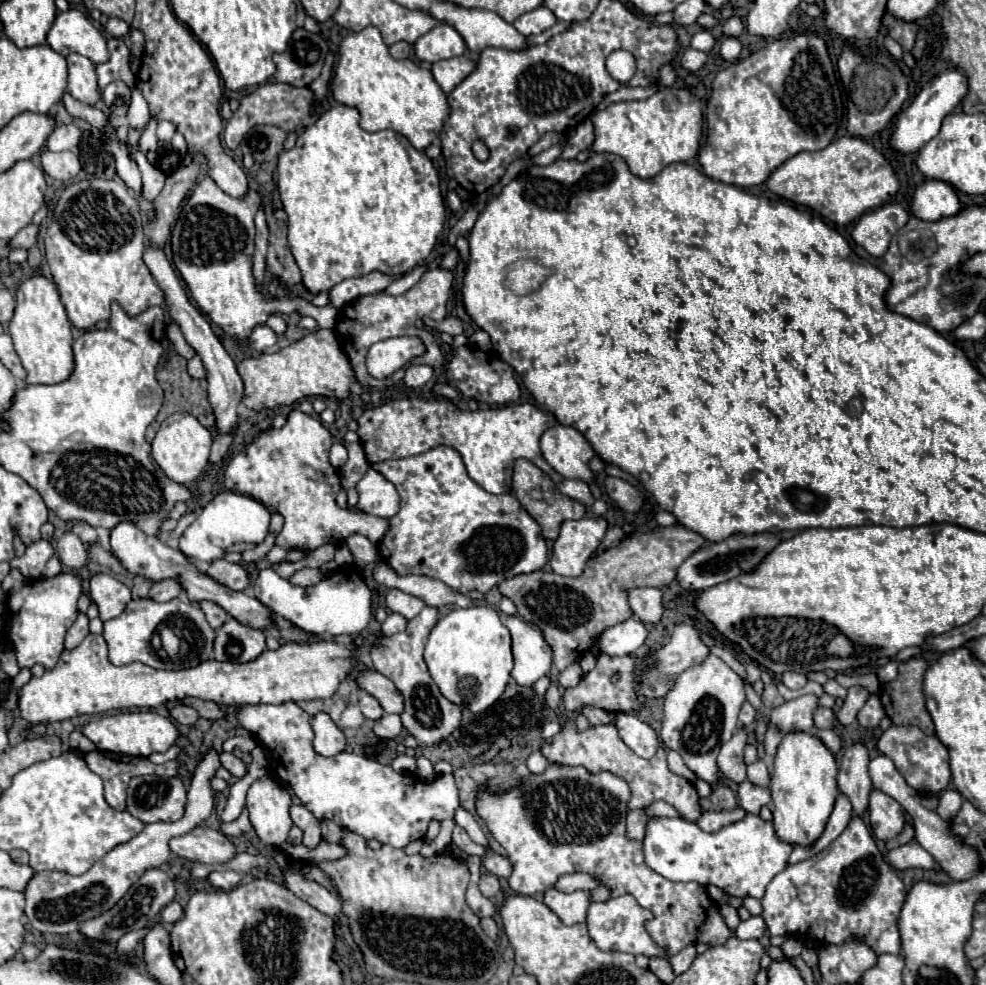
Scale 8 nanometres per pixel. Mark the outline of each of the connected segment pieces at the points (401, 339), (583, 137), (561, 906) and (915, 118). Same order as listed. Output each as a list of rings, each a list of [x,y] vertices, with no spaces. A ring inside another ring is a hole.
[[[397,336],[387,338],[369,348],[367,354],[367,372],[373,378],[385,380],[407,362],[425,354],[423,340],[417,336]]]
[[[589,120],[581,122],[581,124],[577,126],[577,130],[575,130],[575,136],[567,140],[567,144],[565,144],[565,148],[563,148],[561,158],[569,158],[569,160],[571,160],[571,158],[575,158],[579,152],[587,150],[587,148],[593,144],[593,140],[595,140],[593,124],[591,124]]]
[[[555,888],[545,892],[543,902],[567,924],[575,924],[575,922],[585,922],[585,910],[589,906],[589,892],[577,890],[571,894],[559,892]]]
[[[949,68],[945,72],[935,74],[921,88],[921,92],[915,96],[915,100],[897,116],[895,132],[891,136],[891,146],[895,150],[899,150],[901,154],[917,152],[919,148],[923,148],[925,142],[929,142],[939,132],[943,118],[947,114],[951,114],[955,110],[955,106],[961,104],[961,100],[965,98],[965,94],[967,94],[967,78],[957,68]]]

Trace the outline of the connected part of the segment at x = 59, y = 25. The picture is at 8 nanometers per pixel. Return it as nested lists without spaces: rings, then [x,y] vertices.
[[[67,10],[55,16],[55,22],[47,32],[47,44],[63,56],[77,52],[95,64],[109,60],[107,40],[79,10]]]

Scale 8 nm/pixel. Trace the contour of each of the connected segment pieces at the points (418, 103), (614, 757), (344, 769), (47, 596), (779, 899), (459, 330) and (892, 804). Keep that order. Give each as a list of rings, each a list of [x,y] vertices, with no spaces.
[[[375,26],[347,34],[341,40],[331,92],[337,102],[359,110],[361,128],[365,132],[391,128],[405,136],[417,150],[425,150],[439,136],[449,116],[447,96],[433,80],[433,74],[413,60],[395,60]]]
[[[567,720],[563,724],[561,732],[555,738],[545,740],[541,752],[543,752],[543,756],[549,762],[561,762],[561,764],[569,764],[569,766],[585,766],[587,770],[593,770],[593,772],[609,770],[609,772],[625,778],[629,782],[631,790],[633,790],[631,800],[629,800],[629,808],[631,810],[645,808],[645,806],[649,806],[655,800],[665,800],[667,804],[675,806],[691,822],[695,822],[701,816],[699,794],[695,792],[693,784],[687,778],[683,778],[679,774],[673,774],[667,768],[667,752],[665,752],[665,748],[661,746],[651,760],[639,758],[637,754],[633,754],[625,746],[625,742],[621,742],[621,738],[617,736],[617,728],[613,724],[591,726],[585,732],[581,732],[581,730],[577,730],[575,720]]]
[[[285,702],[277,706],[257,704],[257,706],[239,706],[237,712],[239,724],[249,730],[269,752],[269,774],[277,778],[283,786],[287,786],[301,804],[317,818],[317,820],[333,820],[335,824],[363,836],[365,840],[373,838],[381,844],[389,844],[393,848],[405,848],[413,840],[421,840],[427,832],[431,820],[453,820],[455,810],[459,808],[459,792],[453,780],[453,774],[441,774],[433,782],[419,780],[417,776],[399,774],[387,764],[379,764],[371,758],[353,754],[353,752],[339,752],[337,756],[325,758],[313,750],[313,730],[311,730],[311,716],[301,710],[295,702]]]
[[[61,572],[49,580],[29,580],[19,592],[7,598],[9,632],[7,642],[13,648],[21,668],[43,664],[53,668],[61,650],[67,630],[77,618],[77,598],[81,596],[81,580],[73,572]]]
[[[853,816],[845,832],[821,854],[791,864],[777,874],[769,882],[761,906],[771,936],[793,934],[813,940],[817,946],[861,938],[877,954],[899,954],[897,918],[905,894],[901,878],[885,862],[867,824],[863,818]]]
[[[445,318],[445,320],[437,322],[435,328],[443,330],[443,332],[447,332],[447,334],[451,334],[451,336],[459,336],[459,334],[463,334],[463,324],[461,324],[459,318]]]
[[[873,790],[871,802],[869,802],[869,822],[873,828],[873,834],[879,840],[893,840],[905,824],[901,806],[887,794]]]

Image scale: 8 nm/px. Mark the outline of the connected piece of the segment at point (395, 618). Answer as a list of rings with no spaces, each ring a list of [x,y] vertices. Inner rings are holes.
[[[389,614],[387,616],[387,620],[383,622],[383,628],[381,628],[381,632],[383,632],[383,636],[391,636],[391,634],[397,634],[397,632],[401,632],[401,630],[405,630],[405,626],[407,626],[407,620],[401,616],[401,614]]]

